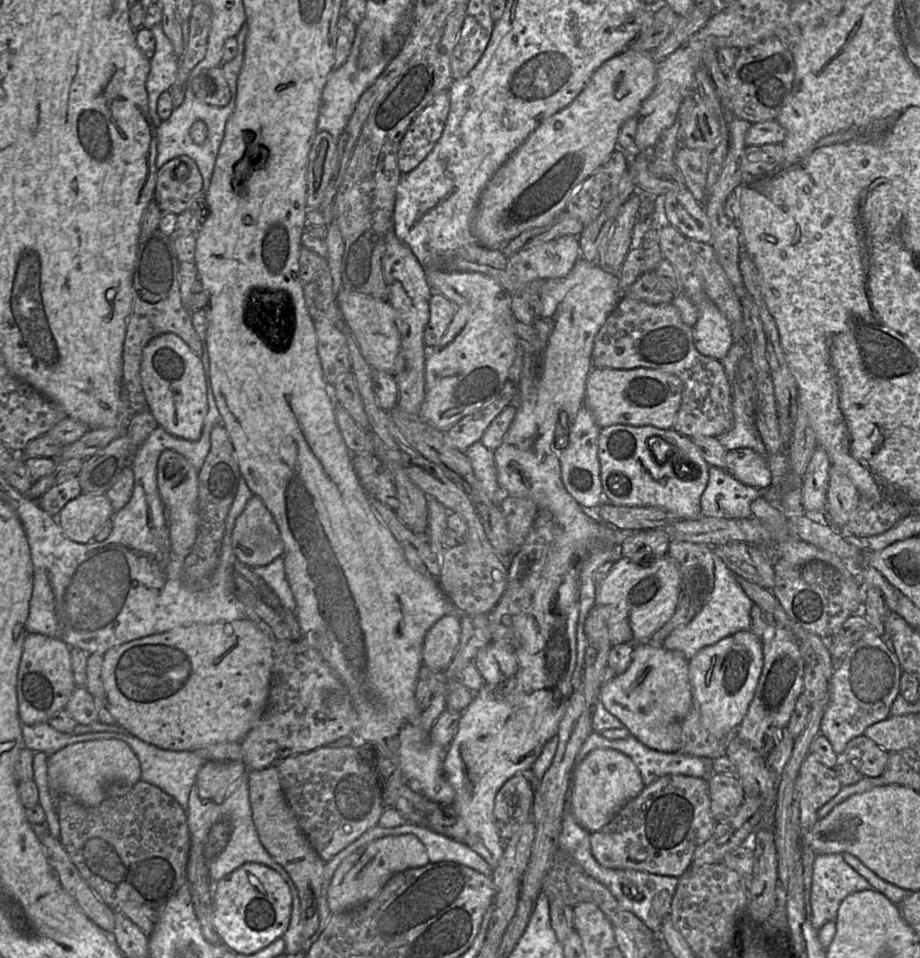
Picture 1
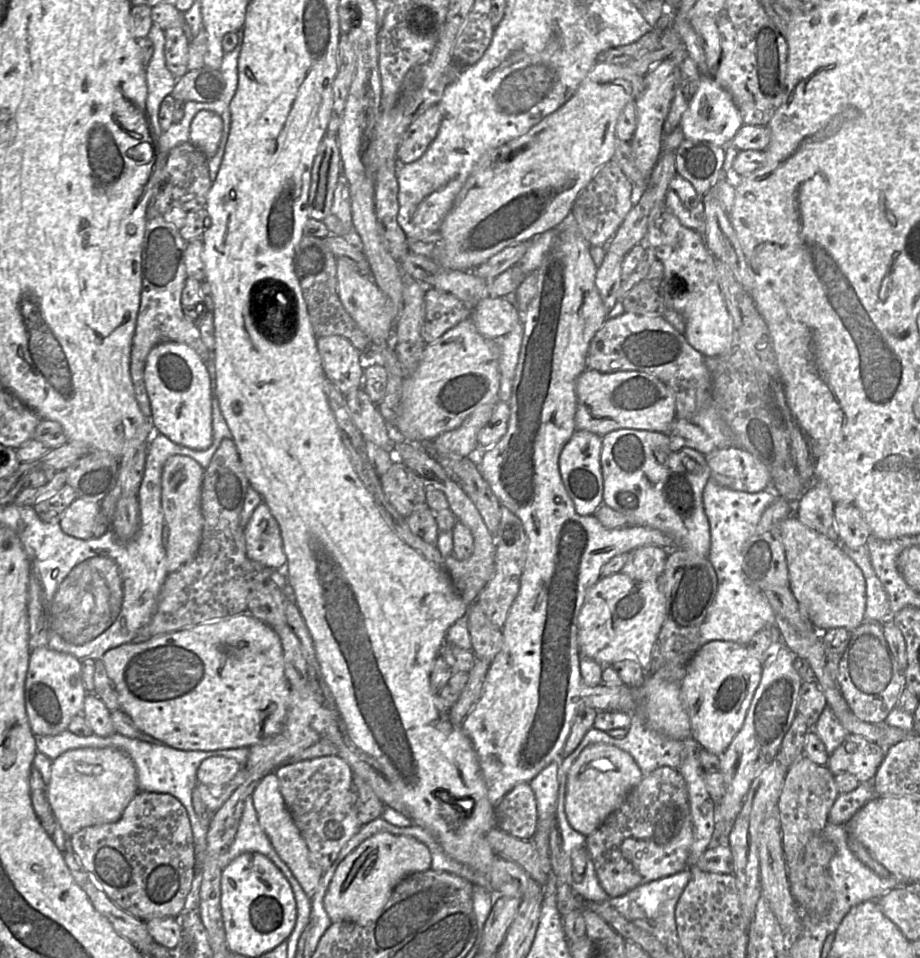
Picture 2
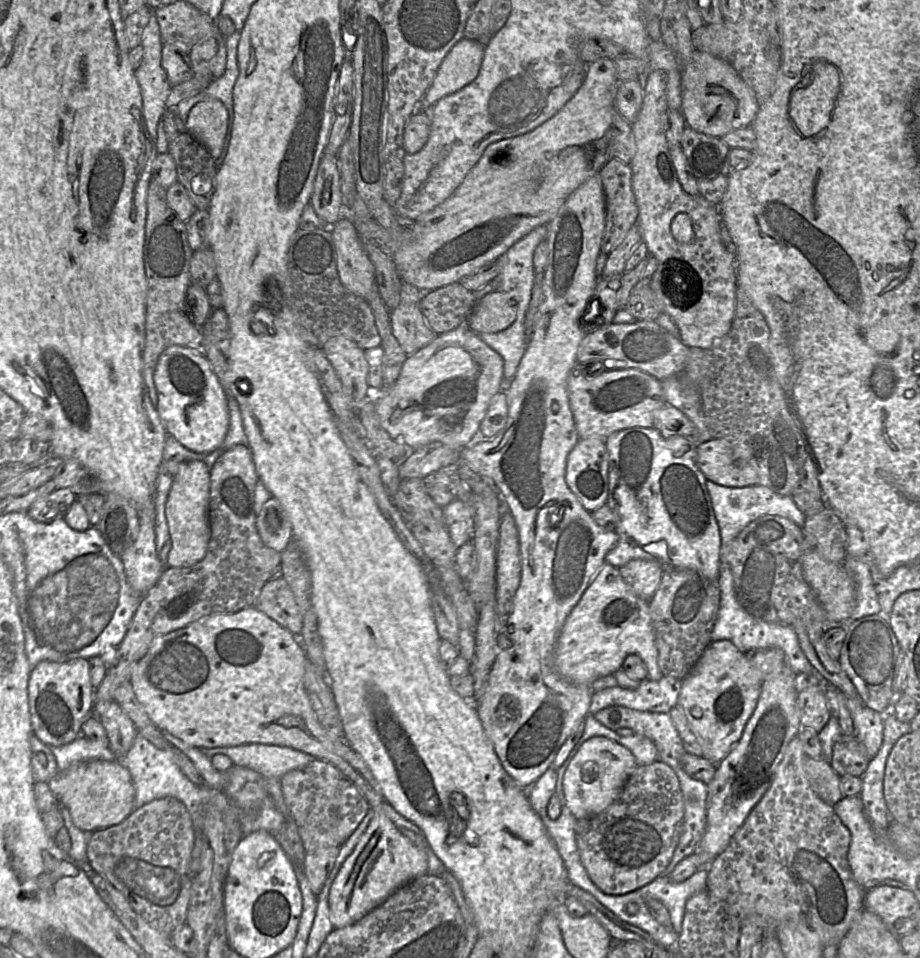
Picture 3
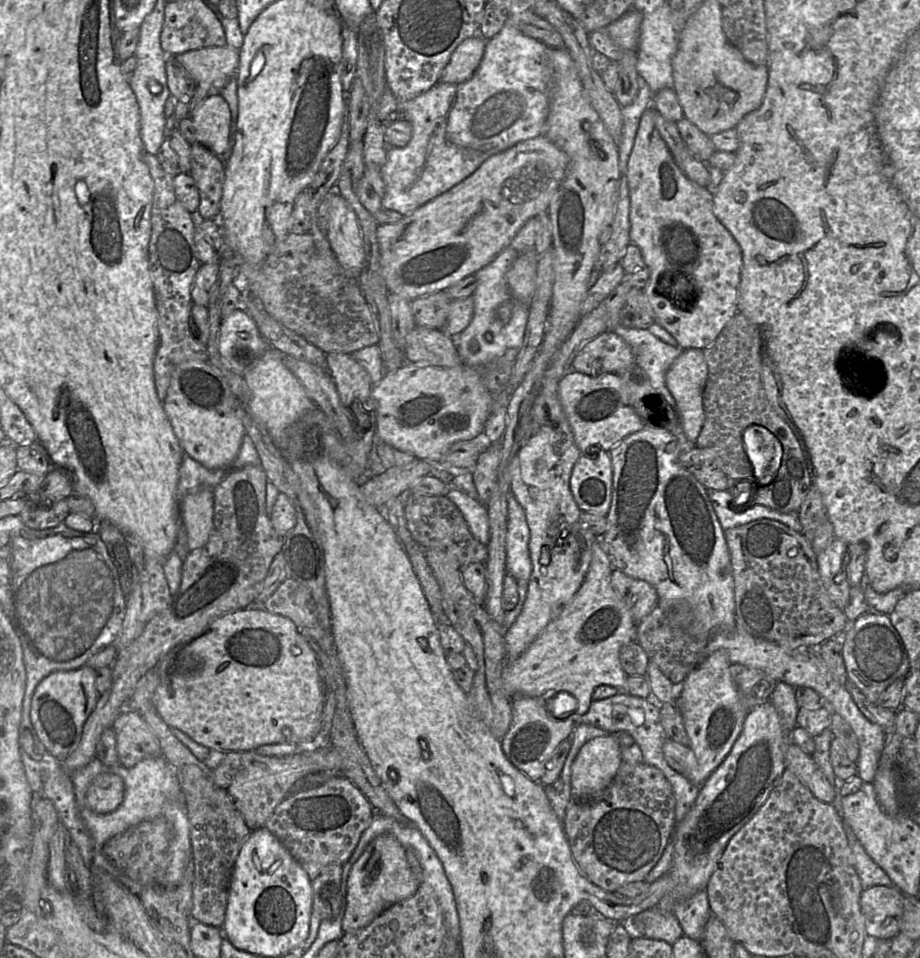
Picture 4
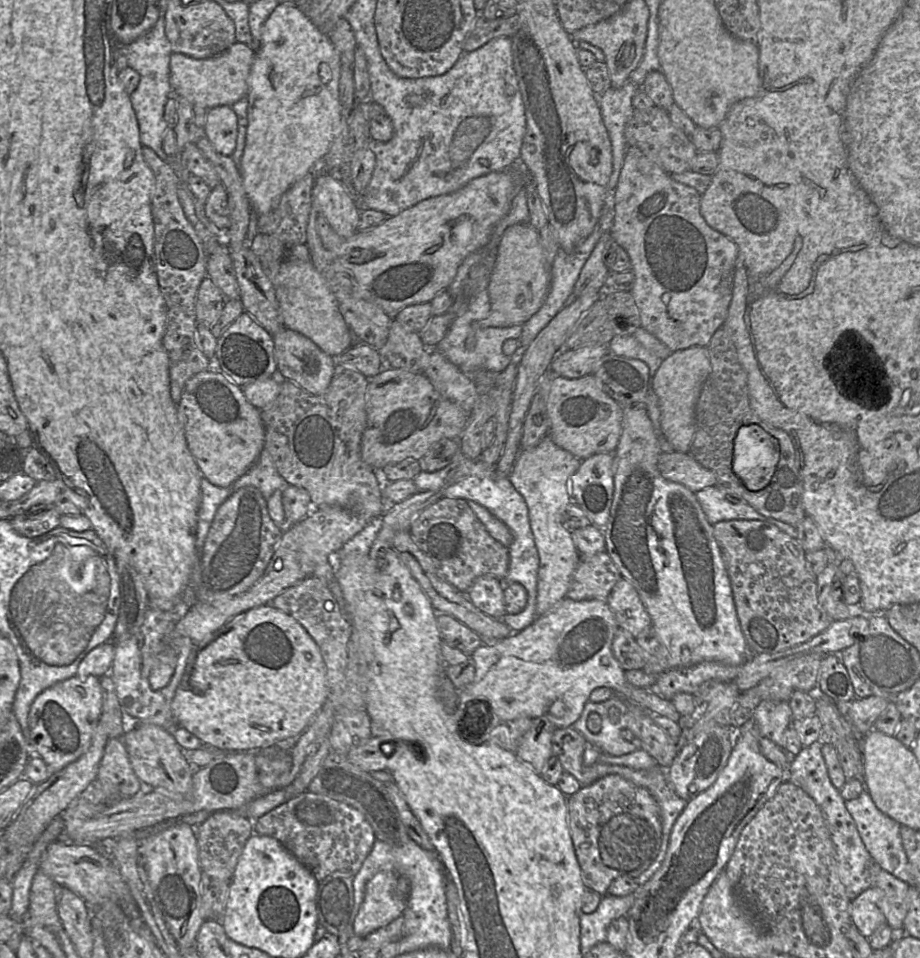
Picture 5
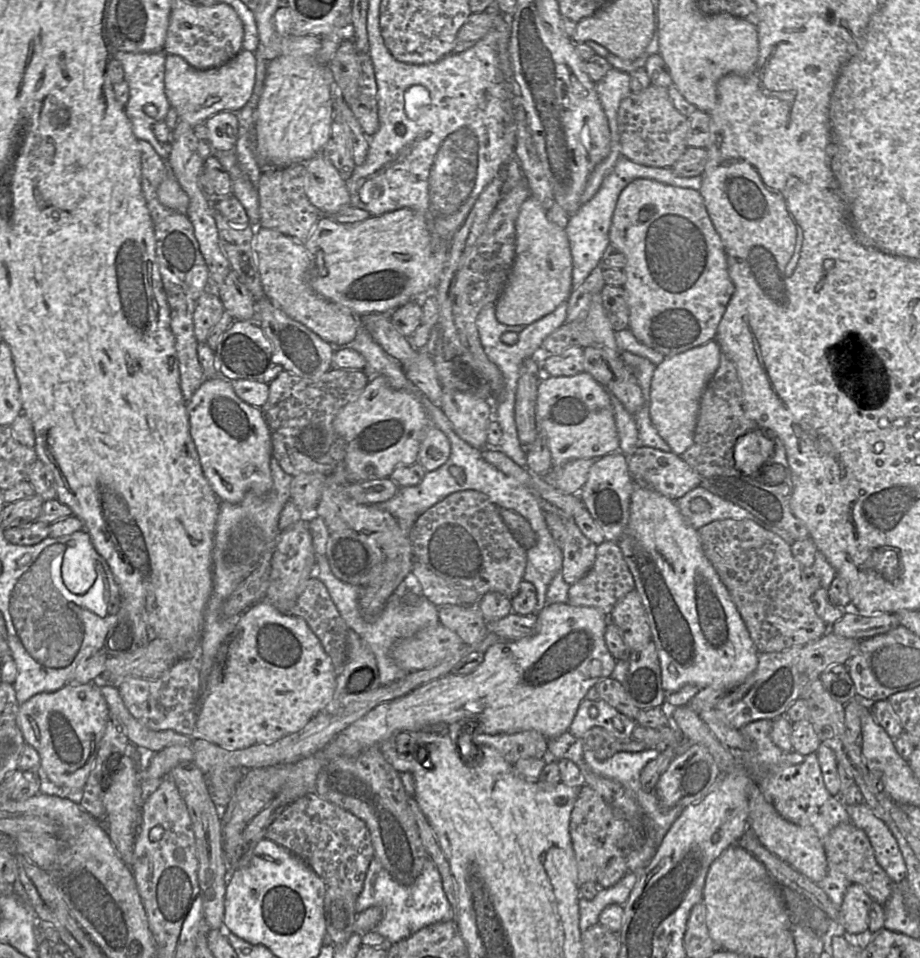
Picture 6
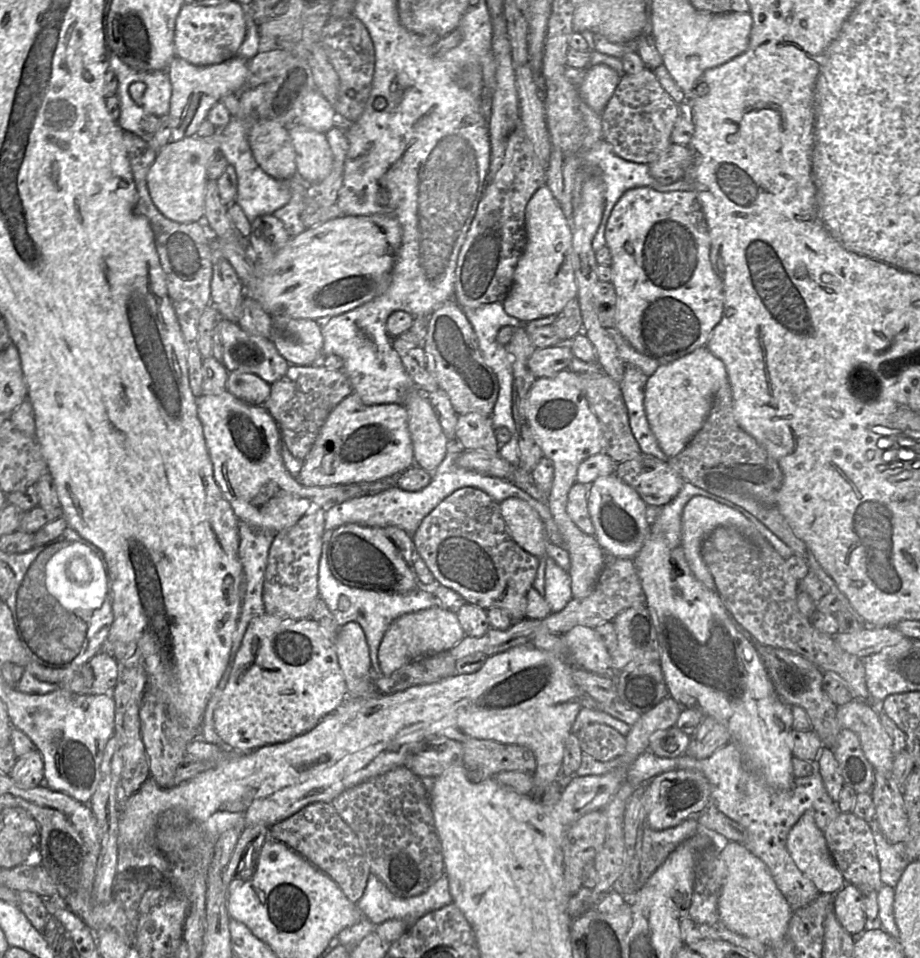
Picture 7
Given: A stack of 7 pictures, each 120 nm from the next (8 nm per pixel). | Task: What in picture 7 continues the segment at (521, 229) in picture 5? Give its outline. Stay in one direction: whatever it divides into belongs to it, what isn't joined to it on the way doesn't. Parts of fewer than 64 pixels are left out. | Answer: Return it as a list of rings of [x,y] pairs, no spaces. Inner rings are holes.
[[[547,185],[541,186],[529,200],[525,226],[525,249],[516,266],[512,287],[502,302],[506,314],[524,324],[559,315],[578,293],[573,267],[572,225]]]

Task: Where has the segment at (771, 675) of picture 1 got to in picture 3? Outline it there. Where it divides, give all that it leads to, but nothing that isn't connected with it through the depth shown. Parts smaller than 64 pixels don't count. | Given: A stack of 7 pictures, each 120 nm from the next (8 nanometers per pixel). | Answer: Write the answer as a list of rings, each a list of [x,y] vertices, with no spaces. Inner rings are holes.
[[[785,665],[776,676],[763,682],[756,708],[740,740],[717,764],[714,778],[707,784],[707,826],[697,850],[700,855],[714,860],[723,852],[771,786],[789,743],[801,729],[795,676]]]

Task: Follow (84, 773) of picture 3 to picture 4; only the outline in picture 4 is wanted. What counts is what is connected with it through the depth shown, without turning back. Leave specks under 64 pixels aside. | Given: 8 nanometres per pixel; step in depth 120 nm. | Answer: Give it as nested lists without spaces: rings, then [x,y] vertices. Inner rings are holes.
[[[112,772],[98,774],[88,787],[86,802],[97,814],[114,812],[124,799],[124,781]]]

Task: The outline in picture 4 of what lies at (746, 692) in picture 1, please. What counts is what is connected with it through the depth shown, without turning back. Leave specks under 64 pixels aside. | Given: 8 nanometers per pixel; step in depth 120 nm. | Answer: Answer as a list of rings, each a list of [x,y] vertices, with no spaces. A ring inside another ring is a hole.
[[[716,650],[687,675],[674,702],[682,713],[689,747],[697,759],[695,770],[686,777],[697,786],[701,786],[729,754],[748,713],[733,682],[731,665],[727,651]]]

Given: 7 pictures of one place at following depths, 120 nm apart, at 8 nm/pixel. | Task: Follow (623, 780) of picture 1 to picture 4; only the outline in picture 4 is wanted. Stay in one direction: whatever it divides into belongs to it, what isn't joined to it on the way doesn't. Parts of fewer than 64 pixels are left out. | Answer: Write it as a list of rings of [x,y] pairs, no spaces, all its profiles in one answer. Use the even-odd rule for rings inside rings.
[[[618,734],[596,737],[586,742],[571,768],[571,793],[577,800],[590,800],[604,792],[621,763]]]

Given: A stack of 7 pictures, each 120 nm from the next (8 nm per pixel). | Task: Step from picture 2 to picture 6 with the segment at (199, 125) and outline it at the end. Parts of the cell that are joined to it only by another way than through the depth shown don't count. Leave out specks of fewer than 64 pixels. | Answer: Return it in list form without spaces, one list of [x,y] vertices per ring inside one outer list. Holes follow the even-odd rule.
[[[222,111],[205,121],[208,129],[207,142],[214,151],[235,149],[238,138],[238,119],[234,112]]]

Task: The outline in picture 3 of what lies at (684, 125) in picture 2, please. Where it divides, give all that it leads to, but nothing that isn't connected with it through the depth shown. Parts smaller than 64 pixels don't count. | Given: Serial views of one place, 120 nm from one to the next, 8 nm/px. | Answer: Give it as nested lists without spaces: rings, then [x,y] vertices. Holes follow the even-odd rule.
[[[693,50],[681,73],[681,112],[686,126],[708,136],[722,138],[736,129],[751,126],[759,110],[753,90],[726,61]]]

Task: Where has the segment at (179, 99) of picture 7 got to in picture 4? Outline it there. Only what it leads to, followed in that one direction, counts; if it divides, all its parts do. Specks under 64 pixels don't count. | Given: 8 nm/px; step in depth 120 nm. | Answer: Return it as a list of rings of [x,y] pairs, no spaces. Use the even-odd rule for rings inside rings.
[[[227,45],[206,47],[178,54],[176,59],[209,95],[219,93],[237,75],[239,50]]]

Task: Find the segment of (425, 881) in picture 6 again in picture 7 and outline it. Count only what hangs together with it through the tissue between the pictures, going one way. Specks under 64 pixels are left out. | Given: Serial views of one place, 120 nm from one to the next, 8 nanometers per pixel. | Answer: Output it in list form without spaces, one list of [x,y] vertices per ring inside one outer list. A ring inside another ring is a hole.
[[[370,873],[363,896],[357,902],[357,907],[365,918],[370,920],[375,926],[378,926],[392,919],[399,919],[407,924],[414,924],[424,915],[451,903],[452,897],[449,890],[449,882],[445,874],[422,894],[410,898],[400,898],[393,895],[379,878]]]

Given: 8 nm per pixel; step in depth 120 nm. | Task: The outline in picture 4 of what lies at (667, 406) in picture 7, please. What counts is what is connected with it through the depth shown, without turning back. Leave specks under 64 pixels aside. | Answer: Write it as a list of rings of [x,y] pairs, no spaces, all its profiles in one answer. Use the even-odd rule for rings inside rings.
[[[702,349],[684,350],[666,372],[666,386],[675,400],[677,415],[685,437],[695,442],[703,425],[703,391],[707,381],[708,367]]]

